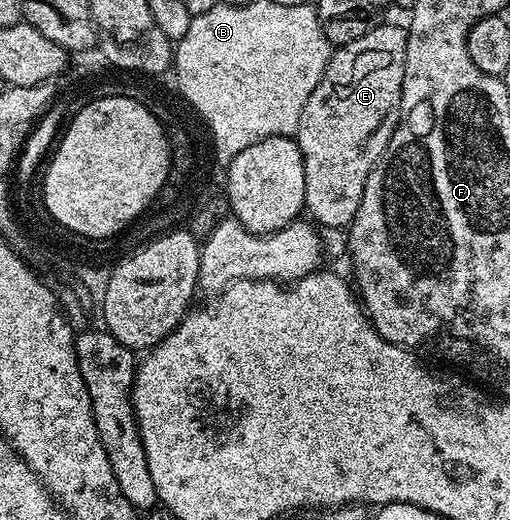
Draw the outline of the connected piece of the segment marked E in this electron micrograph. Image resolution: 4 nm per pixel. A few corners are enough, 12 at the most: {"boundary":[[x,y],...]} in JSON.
{"boundary":[[407,29],[335,47],[300,114],[305,211],[349,229],[402,113]]}

